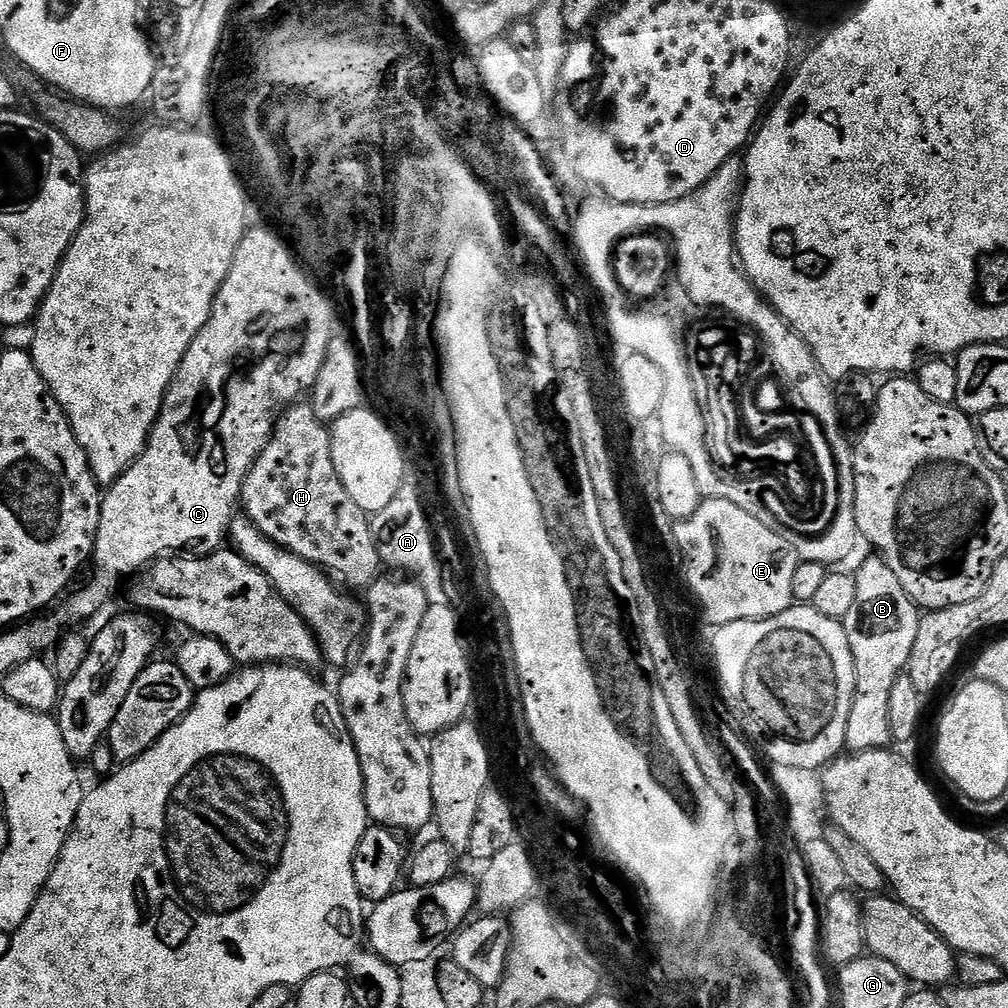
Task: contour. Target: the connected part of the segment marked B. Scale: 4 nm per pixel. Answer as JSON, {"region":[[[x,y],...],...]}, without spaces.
{"region":[[[872,554],[860,569],[855,569],[854,575],[858,598],[854,598],[850,614],[842,621],[856,663],[856,693],[846,726],[846,748],[852,754],[887,749],[893,743],[890,694],[894,684],[905,675],[922,615],[906,590],[902,590],[902,582],[898,582],[894,570],[879,555]]]}

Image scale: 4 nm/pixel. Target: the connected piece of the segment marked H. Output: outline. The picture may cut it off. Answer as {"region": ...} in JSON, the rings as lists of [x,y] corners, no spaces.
{"region":[[[295,403],[285,408],[277,420],[272,437],[244,483],[242,512],[263,536],[290,554],[321,568],[328,579],[341,589],[367,590],[381,575],[380,548],[376,544],[369,513],[364,512],[350,494],[346,494],[346,486],[342,486],[342,478],[338,478],[338,470],[334,466],[332,433],[318,419],[311,403]]]}

